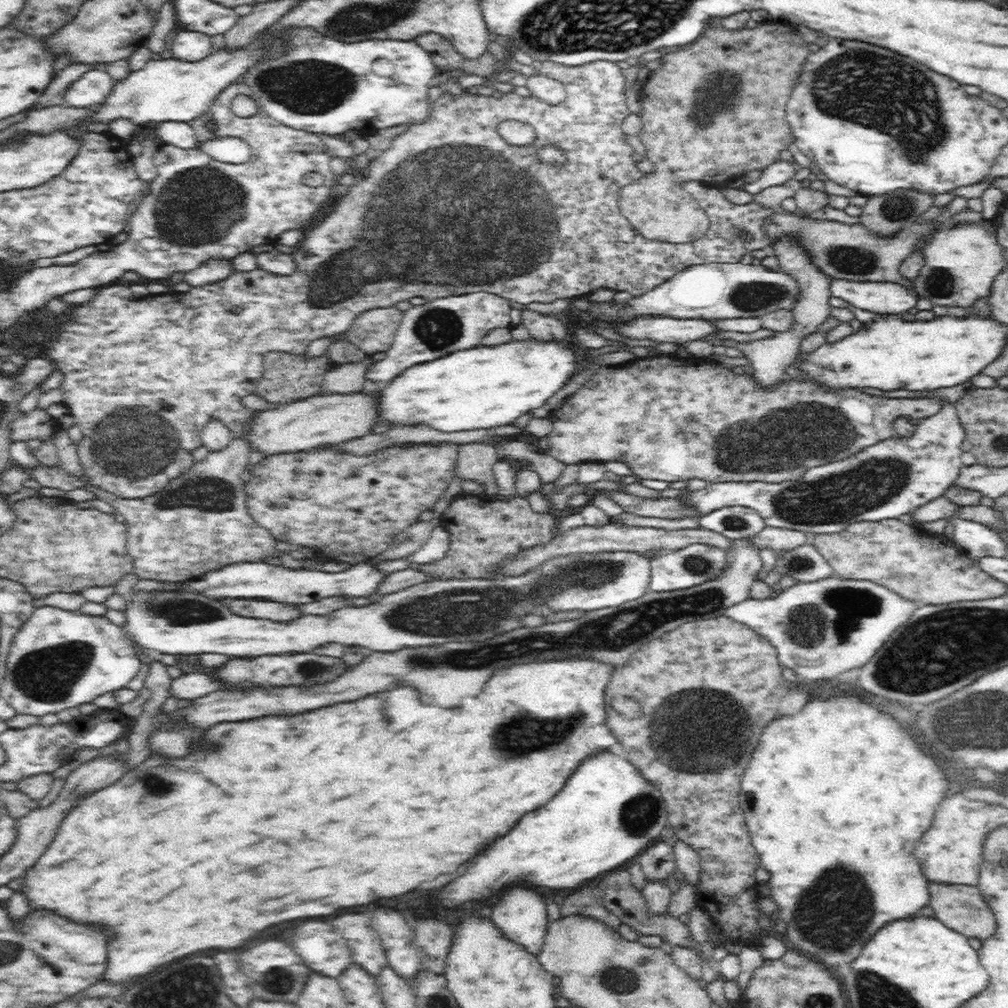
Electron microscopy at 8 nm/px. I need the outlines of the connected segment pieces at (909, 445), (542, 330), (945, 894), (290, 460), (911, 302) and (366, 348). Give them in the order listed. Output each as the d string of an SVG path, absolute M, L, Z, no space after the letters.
M942 397L941 408L934 416L920 420L914 432L905 437L890 435L886 440L850 453L844 460L812 468L798 480L787 480L778 484L766 482L720 482L708 483L701 490L688 490L678 496L677 501L693 508L696 519L707 516L715 510L730 507L751 508L758 512L766 526L801 531L808 535L830 535L842 532L845 526L862 521L880 521L898 519L911 513L915 508L936 500L956 484L962 468L962 450L960 444L965 435L959 423L954 402Z
M520 310L521 324L528 330L528 333L534 339L550 340L556 338L556 340L568 340L572 336L568 336L568 330L571 330L571 326L568 324L562 324L560 318L551 316L542 316L534 310Z
M929 884L930 906L934 910L934 918L942 921L948 928L962 933L968 938L979 938L981 941L996 934L998 923L992 907L986 903L985 896L974 886Z
M422 443L414 446L390 445L375 449L366 455L355 455L350 451L342 451L334 448L317 449L316 451L298 452L293 455L278 455L264 457L260 462L252 465L250 474L245 486L246 504L249 508L250 516L263 528L266 528L277 540L299 545L300 547L310 547L316 551L324 551L328 558L334 558L336 562L349 562L351 565L360 564L363 561L378 556L380 552L387 550L387 546L393 543L393 538L401 531L416 523L421 512L434 510L434 504L442 498L442 494L448 490L450 482L456 478L456 460L460 447L454 443Z
M830 278L829 289L831 296L846 300L854 308L883 315L900 315L914 308L919 300L916 291L892 282L854 282Z
M394 306L366 310L356 317L351 328L342 335L367 355L385 352L392 346L402 316L404 311Z

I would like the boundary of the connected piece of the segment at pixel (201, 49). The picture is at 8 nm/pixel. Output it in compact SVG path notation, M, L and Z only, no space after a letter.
M180 30L169 47L172 59L182 63L196 63L212 54L210 37L200 32Z

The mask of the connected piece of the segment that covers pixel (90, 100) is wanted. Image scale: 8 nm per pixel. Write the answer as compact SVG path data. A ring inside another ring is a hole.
M101 67L84 72L76 82L68 84L63 92L63 105L69 108L95 108L102 104L115 82Z

